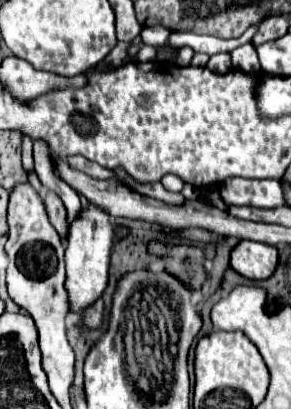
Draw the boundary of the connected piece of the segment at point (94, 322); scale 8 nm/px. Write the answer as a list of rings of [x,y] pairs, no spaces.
[[[98,299],[98,301],[92,303],[90,307],[86,307],[86,309],[82,311],[84,325],[86,325],[86,327],[92,327],[92,329],[100,327],[100,323],[102,323],[102,311],[104,311],[104,303],[102,303],[102,299]]]

